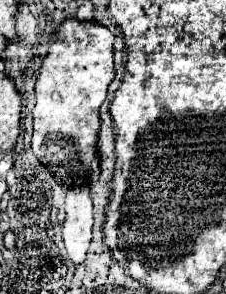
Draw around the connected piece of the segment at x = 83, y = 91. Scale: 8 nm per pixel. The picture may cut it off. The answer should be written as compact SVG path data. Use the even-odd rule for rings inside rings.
M66 19L40 67L34 113L42 113L44 121L62 121L70 115L92 115L92 111L98 115L98 109L106 99L108 85L114 79L112 45L114 35L100 23L80 23L76 19Z

